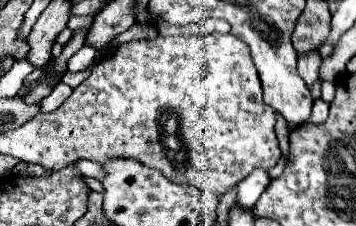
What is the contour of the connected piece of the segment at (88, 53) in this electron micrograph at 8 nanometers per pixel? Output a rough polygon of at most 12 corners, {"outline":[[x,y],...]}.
{"outline":[[89,45],[69,59],[69,71],[87,71],[97,59],[97,51]]}

